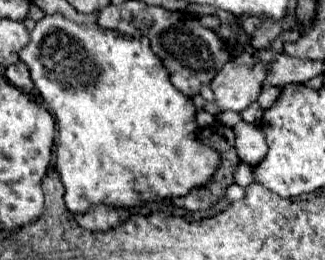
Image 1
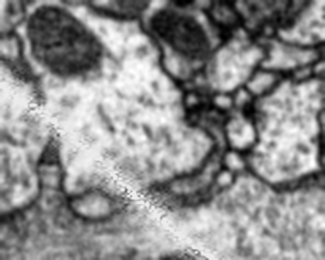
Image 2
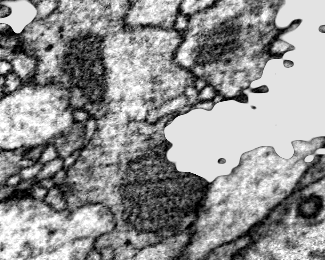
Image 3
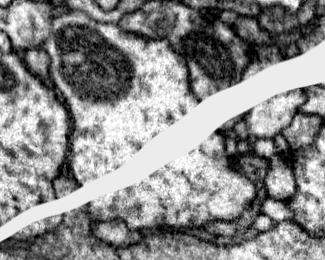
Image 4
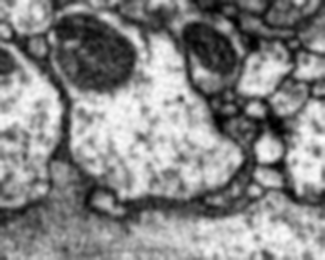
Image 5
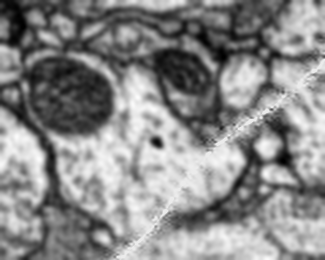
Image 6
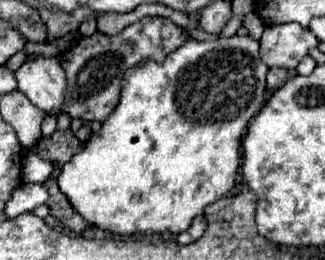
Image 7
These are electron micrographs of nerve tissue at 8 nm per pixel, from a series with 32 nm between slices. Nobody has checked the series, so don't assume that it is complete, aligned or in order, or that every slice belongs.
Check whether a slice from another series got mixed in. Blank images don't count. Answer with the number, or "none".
3

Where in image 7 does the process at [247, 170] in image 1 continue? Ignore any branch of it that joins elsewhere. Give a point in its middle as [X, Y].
[27, 198]

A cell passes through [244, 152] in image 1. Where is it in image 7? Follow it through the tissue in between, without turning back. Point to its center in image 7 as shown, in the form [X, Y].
[33, 170]

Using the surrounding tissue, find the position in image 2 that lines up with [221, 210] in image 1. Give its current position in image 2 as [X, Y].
[205, 194]

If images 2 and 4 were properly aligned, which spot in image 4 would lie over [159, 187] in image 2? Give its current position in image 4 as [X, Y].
[193, 223]

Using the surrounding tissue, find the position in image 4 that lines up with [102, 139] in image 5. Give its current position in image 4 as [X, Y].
[105, 156]

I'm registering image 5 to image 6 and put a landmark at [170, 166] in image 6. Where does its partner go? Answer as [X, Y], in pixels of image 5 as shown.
[183, 140]

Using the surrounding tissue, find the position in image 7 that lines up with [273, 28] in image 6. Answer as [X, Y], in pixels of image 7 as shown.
[7, 37]

